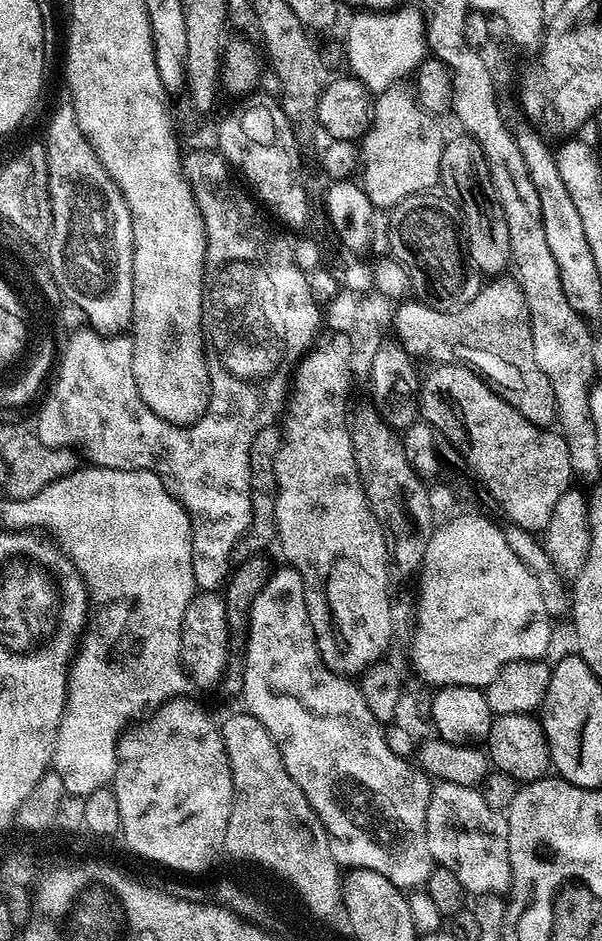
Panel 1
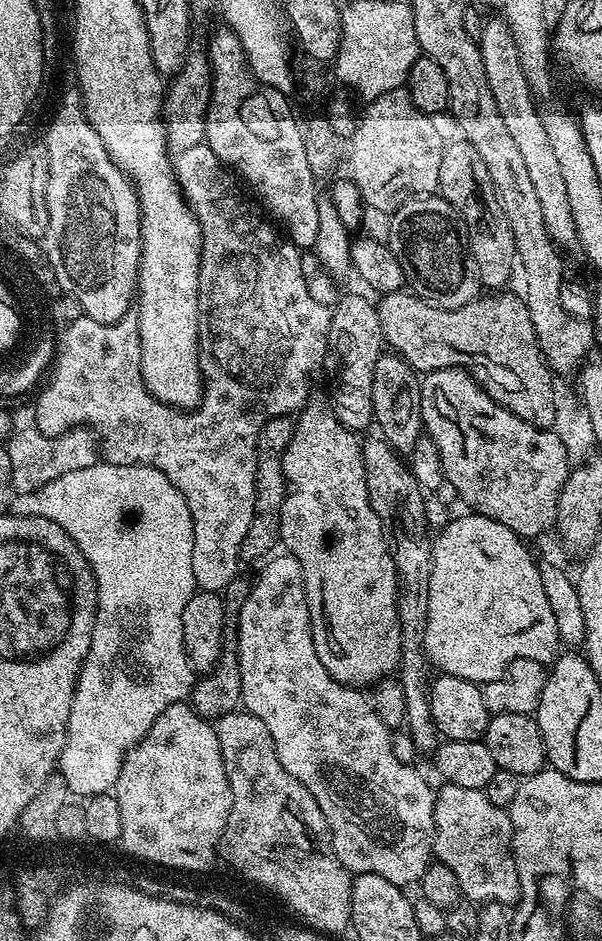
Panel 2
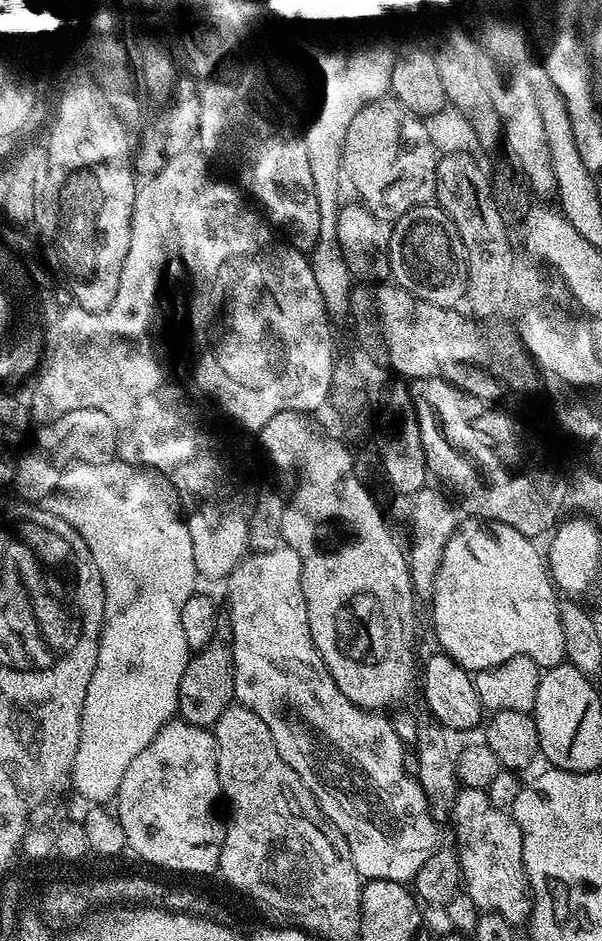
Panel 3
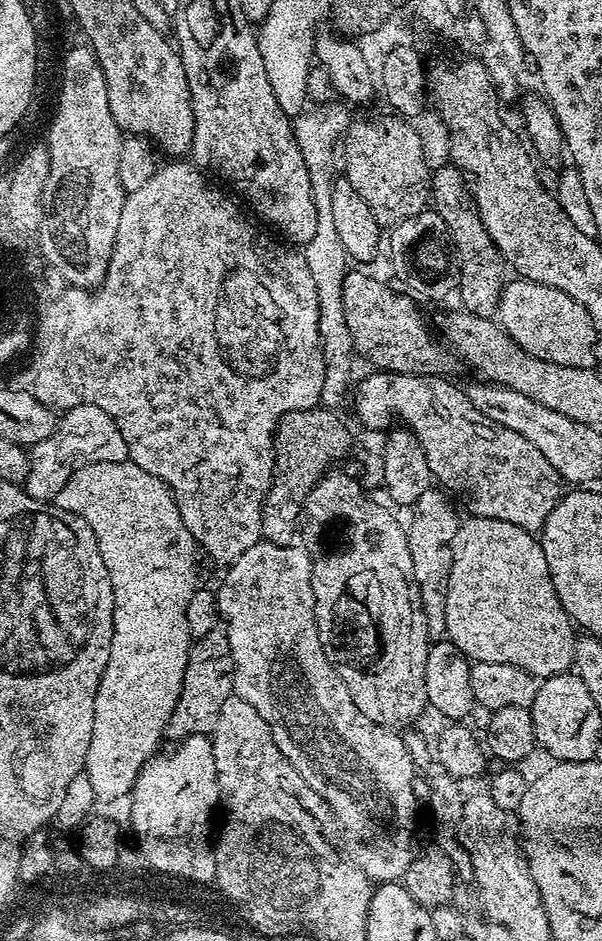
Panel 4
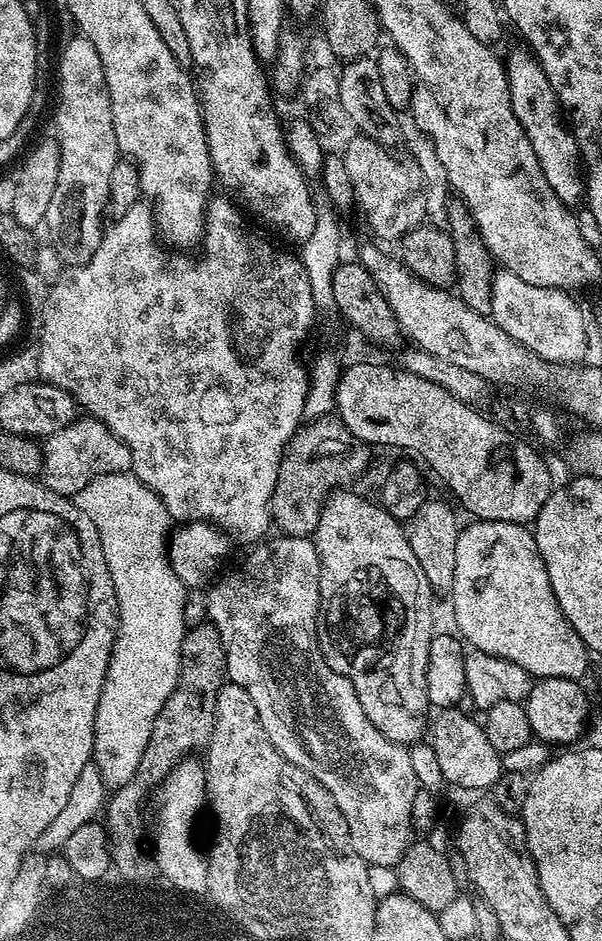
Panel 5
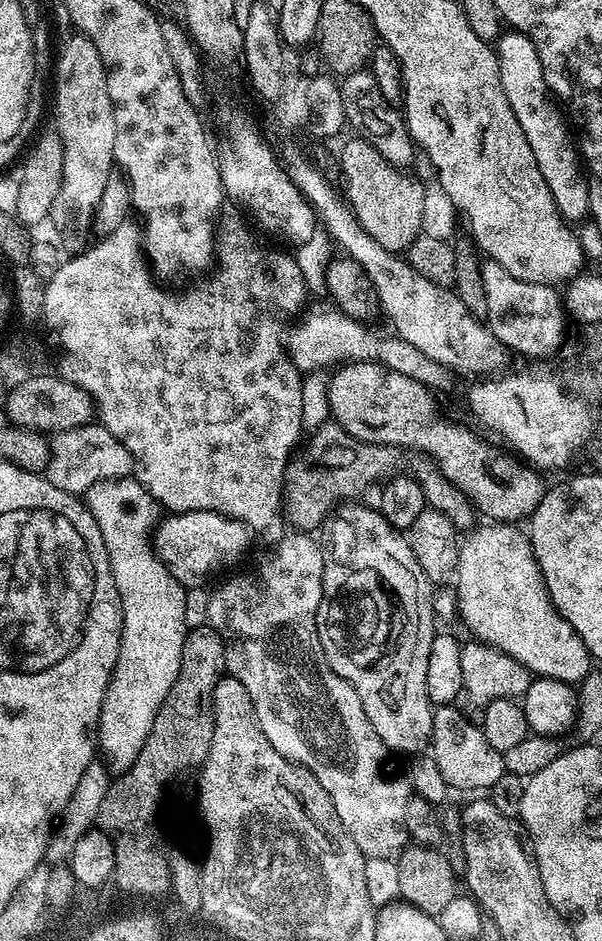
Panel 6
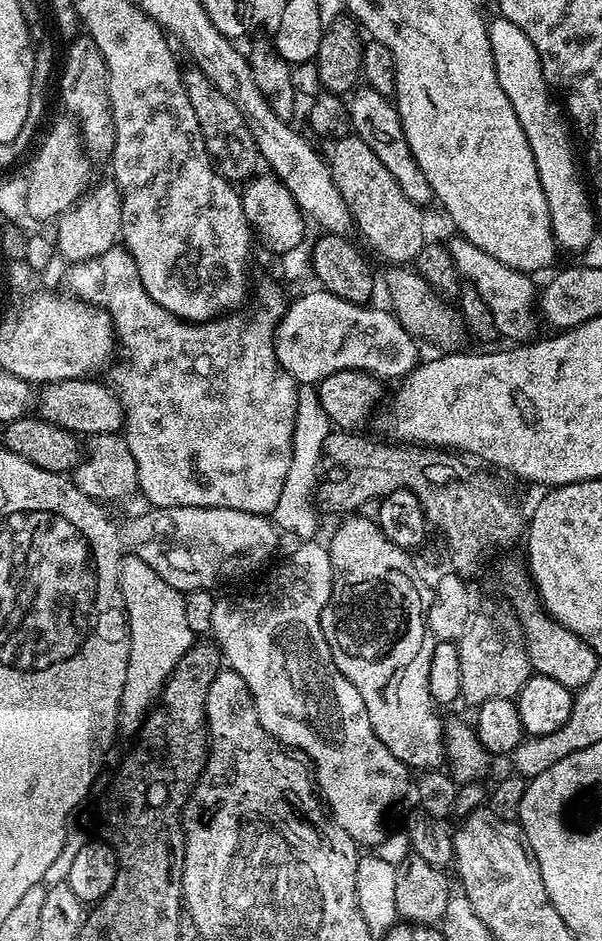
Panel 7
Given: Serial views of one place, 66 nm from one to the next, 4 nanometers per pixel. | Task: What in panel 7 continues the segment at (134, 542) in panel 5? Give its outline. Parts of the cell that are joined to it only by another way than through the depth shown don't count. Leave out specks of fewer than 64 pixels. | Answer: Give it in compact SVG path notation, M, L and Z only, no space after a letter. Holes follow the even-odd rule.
M126 558L120 563L120 589L130 630L130 658L126 666L126 686L122 686L118 725L121 733L139 733L148 707L161 699L169 674L194 643L180 589L170 586L167 579L156 572L159 571L145 560Z

